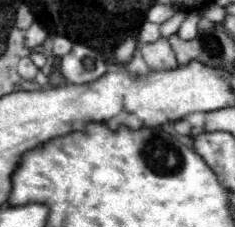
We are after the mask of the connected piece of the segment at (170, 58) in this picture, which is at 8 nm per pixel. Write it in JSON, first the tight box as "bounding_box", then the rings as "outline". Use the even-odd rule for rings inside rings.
{"bounding_box":[141,39,177,69],"outline":[[[159,39],[157,43],[145,43],[141,45],[141,55],[149,69],[175,69],[177,59],[167,39]]]}

